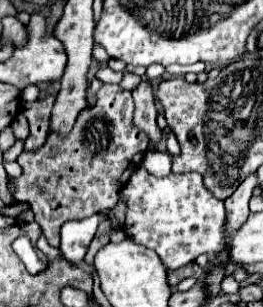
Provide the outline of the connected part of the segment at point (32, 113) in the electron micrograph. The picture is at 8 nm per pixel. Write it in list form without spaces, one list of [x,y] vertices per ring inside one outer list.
[[[45,95],[43,99],[37,99],[33,103],[21,103],[21,113],[29,121],[29,137],[25,139],[25,151],[39,149],[49,133],[49,119],[51,119],[51,109],[55,103],[55,95]]]

